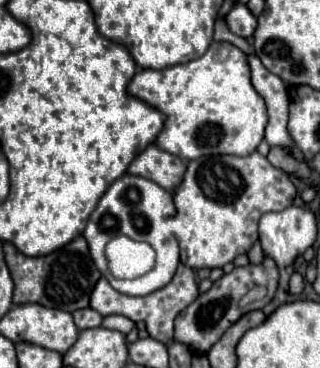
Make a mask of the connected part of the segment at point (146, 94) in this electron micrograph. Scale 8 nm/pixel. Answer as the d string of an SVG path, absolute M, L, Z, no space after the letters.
M213 42L201 58L187 64L177 64L165 70L139 70L129 82L127 92L165 114L165 124L155 144L177 158L195 160L215 154L243 156L255 152L257 144L263 140L263 130L267 124L265 102L251 86L245 52L229 42Z

